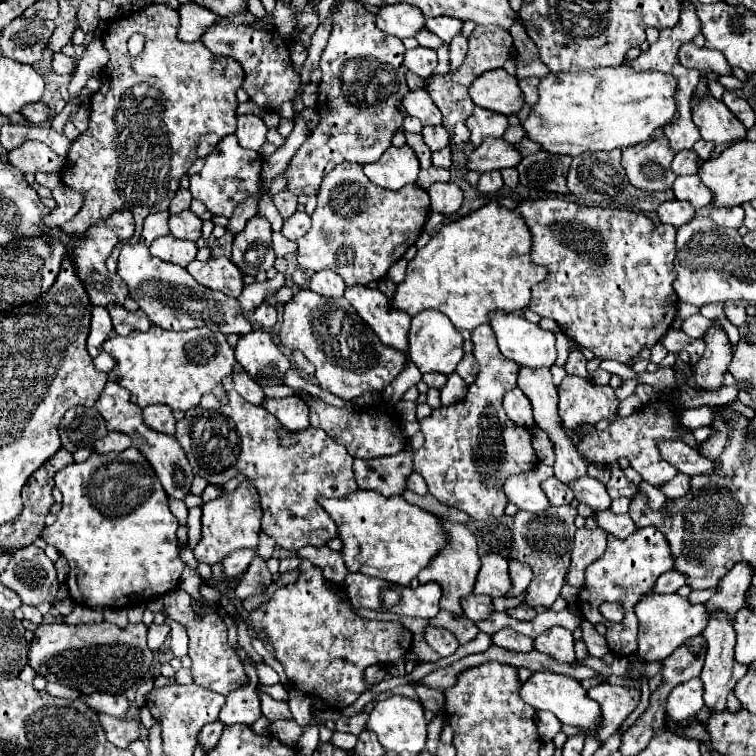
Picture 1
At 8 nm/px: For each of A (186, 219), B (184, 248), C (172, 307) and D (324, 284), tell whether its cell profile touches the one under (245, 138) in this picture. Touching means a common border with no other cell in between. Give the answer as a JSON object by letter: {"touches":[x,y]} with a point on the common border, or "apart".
{"A":"apart","B":"apart","C":"apart","D":"apart"}

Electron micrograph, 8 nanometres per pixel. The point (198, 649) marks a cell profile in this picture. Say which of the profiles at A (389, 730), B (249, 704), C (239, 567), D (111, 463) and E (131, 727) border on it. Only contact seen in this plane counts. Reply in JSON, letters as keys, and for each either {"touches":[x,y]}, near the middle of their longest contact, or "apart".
{"A":"apart","B":{"touches":[245,675]},"C":"apart","D":{"touches":[169,591]},"E":"apart"}

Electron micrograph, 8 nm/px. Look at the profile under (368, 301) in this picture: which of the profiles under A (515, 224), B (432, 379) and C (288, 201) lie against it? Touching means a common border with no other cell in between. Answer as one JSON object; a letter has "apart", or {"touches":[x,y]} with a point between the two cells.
{"A":{"touches":[398,308]},"B":"apart","C":"apart"}

